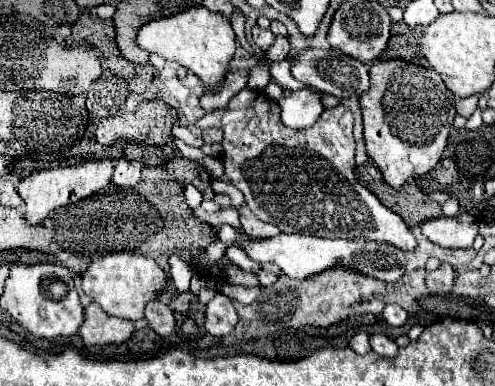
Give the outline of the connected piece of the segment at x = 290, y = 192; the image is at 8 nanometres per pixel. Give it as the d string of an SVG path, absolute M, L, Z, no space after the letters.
M244 88L230 98L224 110L208 112L198 122L198 128L218 126L224 132L222 140L222 166L228 180L244 194L248 208L262 220L270 222L282 232L312 234L312 236L342 236L342 238L368 238L390 242L403 251L412 251L417 246L416 238L405 224L402 216L386 208L368 188L364 188L354 176L354 116L338 104L324 110L312 128L292 130L280 120L280 106L266 96L266 92Z

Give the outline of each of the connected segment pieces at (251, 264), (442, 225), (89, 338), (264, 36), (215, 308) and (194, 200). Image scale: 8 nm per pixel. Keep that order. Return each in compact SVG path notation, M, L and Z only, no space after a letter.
M233 246L228 248L226 250L226 256L233 264L236 264L248 273L257 273L262 269L262 266L249 258L241 247Z
M458 214L456 218L432 218L420 226L422 234L444 248L470 248L478 234L478 222L470 214Z
M96 302L86 308L86 320L80 326L80 336L86 346L122 344L134 332L134 324L124 318L108 316Z
M254 26L254 30L252 30L252 40L254 40L254 44L258 46L258 48L262 48L264 52L274 44L274 34L272 34L272 30L262 30L260 26Z
M216 294L206 308L206 330L212 336L226 336L234 330L238 322L238 314L234 310L234 304L230 298L226 298L224 294Z
M191 184L185 186L184 197L185 202L192 209L198 207L203 200L201 192Z

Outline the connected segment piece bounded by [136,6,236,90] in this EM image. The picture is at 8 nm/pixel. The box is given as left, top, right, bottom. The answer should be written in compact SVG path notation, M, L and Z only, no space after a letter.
M204 6L190 8L172 18L152 20L138 30L138 38L136 38L136 42L144 50L156 52L164 60L178 62L180 66L192 70L200 78L206 90L216 90L222 84L228 72L228 62L232 60L236 50L234 40L236 36L232 24L228 24L228 20L222 14L212 14Z

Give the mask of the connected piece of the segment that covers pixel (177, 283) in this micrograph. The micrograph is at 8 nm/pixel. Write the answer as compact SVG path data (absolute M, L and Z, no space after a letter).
M176 254L170 256L168 263L170 266L170 279L173 285L180 292L187 291L195 271L189 270L189 264Z

